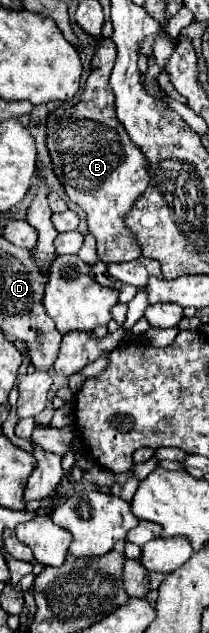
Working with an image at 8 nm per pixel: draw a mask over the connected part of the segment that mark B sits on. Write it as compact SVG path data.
M100 48L92 60L92 74L80 102L70 110L56 108L46 122L54 172L68 198L86 212L88 232L92 232L98 242L98 260L106 264L128 262L140 256L138 242L126 228L124 218L148 184L146 158L126 136L126 130L116 118L114 92L108 80L110 70L110 48Z

